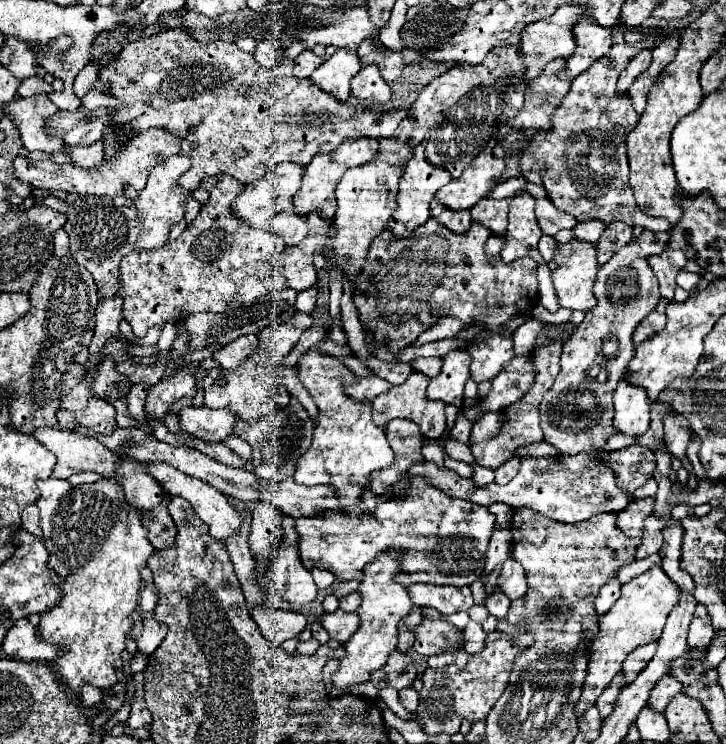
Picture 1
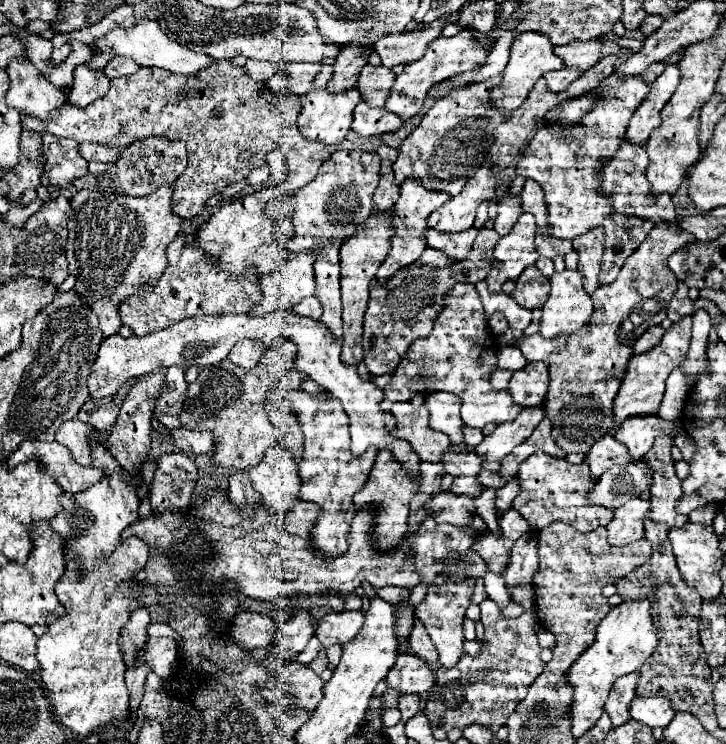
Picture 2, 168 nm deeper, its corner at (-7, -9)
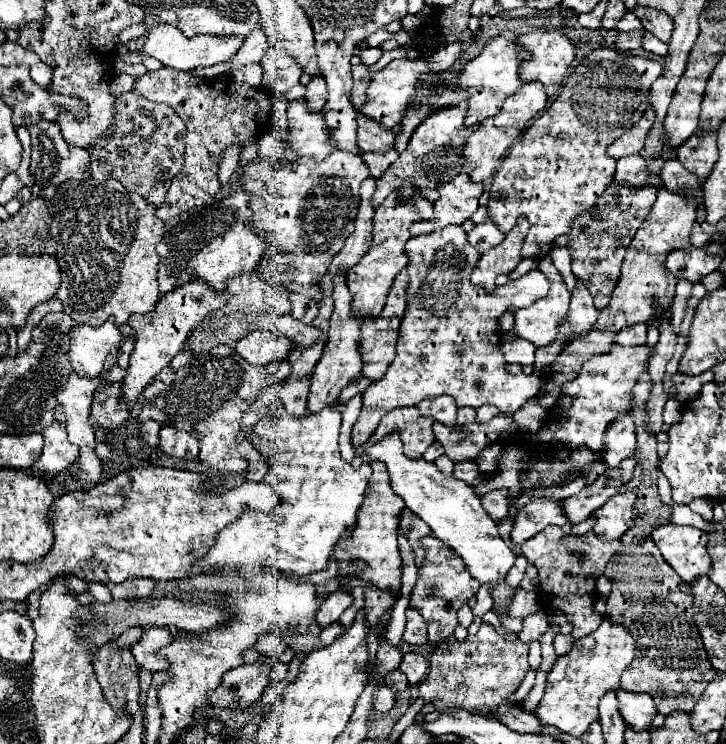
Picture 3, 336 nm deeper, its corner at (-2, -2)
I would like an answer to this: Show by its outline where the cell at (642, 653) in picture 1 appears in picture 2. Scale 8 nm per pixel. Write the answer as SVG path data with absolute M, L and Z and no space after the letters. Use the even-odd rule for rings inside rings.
M640 671L622 675L620 679L616 679L616 683L610 689L610 695L608 695L604 709L610 715L614 727L620 727L626 721L630 721L628 707L630 707L632 699L636 697L636 679L640 679Z

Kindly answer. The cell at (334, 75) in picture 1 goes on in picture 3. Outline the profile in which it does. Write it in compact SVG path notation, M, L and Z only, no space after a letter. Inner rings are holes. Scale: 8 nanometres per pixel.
M295 100L287 104L287 130L289 130L289 142L291 138L299 138L299 156L309 156L315 160L325 160L325 156L329 156L333 152L333 146L329 142L329 134L325 128L325 120L321 112L309 112L307 110L307 102L305 100Z

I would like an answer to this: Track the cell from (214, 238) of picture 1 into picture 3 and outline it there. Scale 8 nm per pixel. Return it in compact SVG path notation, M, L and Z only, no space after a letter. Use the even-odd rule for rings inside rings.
M191 280L179 288L175 288L173 292L165 294L159 302L157 308L153 312L147 314L133 314L129 318L129 326L135 330L135 350L131 352L131 360L129 360L129 368L127 368L127 376L123 382L123 402L127 404L129 410L133 410L139 394L143 392L143 388L163 370L171 364L173 356L177 352L183 350L185 340L189 336L189 332L213 310L223 308L225 306L225 292L213 292L211 288L207 288L205 282L201 280Z

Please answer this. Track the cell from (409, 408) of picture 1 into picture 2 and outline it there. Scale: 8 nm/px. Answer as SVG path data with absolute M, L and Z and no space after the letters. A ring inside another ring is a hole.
M394 403L392 415L396 417L396 427L392 429L394 437L408 441L422 461L442 461L444 451L448 451L452 443L448 435L430 429L426 405L421 405L418 411L414 411L412 403Z

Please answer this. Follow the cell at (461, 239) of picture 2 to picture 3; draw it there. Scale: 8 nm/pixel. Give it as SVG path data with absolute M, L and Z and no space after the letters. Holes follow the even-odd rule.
M447 226L439 232L431 232L425 236L411 238L405 244L405 256L409 258L409 284L407 284L407 308L401 320L399 328L399 340L397 340L397 356L389 364L385 376L371 384L363 394L363 406L361 416L353 426L353 438L351 442L355 446L361 446L369 440L369 436L375 432L379 420L391 412L393 408L405 408L405 406L417 406L427 396L441 396L449 394L455 398L457 406L471 406L479 408L481 404L495 404L501 412L513 414L517 412L529 398L535 398L541 388L541 376L539 374L509 374L505 370L505 356L499 350L501 334L499 334L499 318L509 306L529 306L531 300L537 300L547 294L549 280L539 268L533 268L529 274L525 274L519 280L513 280L495 292L485 292L479 286L473 286L469 282L471 272L475 270L475 264L479 262L479 252L475 246L469 244L467 234L461 226Z

